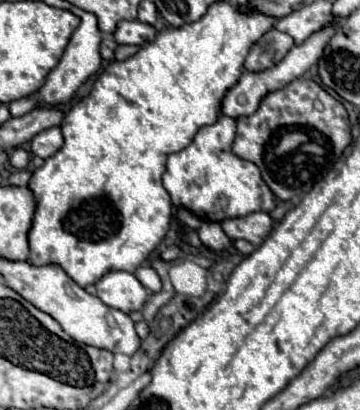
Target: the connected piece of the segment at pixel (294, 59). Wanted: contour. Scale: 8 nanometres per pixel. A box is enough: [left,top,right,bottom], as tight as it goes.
[221,23,337,119]

